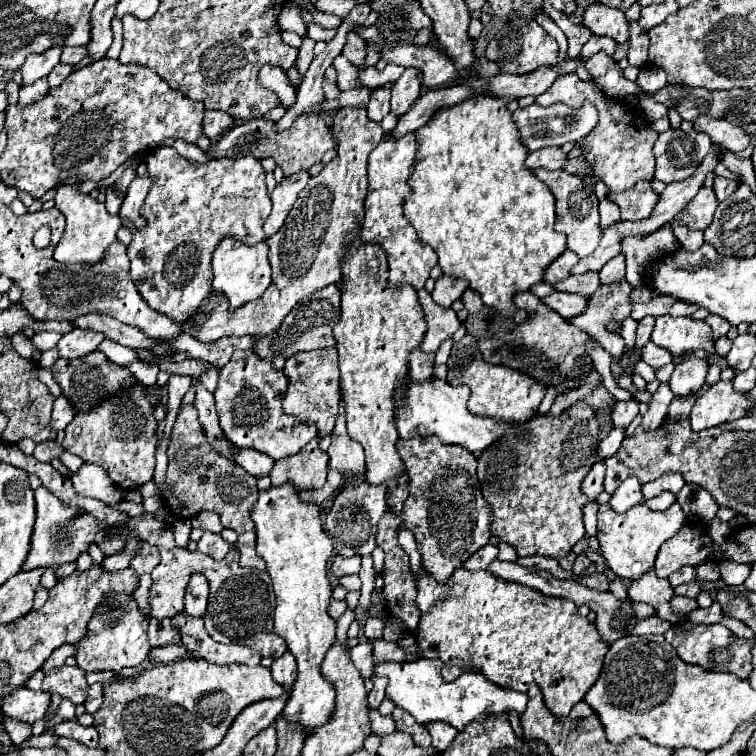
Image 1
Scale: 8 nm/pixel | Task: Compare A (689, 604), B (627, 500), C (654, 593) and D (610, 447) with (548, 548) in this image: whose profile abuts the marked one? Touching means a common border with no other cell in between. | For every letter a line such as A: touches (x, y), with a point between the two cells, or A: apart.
A: apart
B: apart
C: apart
D: touches (597, 450)

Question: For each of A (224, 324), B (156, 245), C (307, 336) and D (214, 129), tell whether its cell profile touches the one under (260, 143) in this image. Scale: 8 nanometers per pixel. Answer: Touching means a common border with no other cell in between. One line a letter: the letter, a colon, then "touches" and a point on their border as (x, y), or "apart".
A: touches (332, 134)
B: touches (249, 155)
C: apart
D: touches (225, 133)

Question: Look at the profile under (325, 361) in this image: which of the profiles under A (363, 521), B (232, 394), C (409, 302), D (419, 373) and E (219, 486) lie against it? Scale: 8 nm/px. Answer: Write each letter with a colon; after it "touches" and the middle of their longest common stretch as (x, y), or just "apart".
A: apart
B: touches (292, 414)
C: touches (338, 376)
D: apart
E: apart

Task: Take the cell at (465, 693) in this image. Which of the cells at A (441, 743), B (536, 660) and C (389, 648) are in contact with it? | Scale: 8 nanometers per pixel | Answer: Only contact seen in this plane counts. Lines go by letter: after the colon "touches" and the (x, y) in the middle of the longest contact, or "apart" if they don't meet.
A: touches (444, 722)
B: touches (470, 671)
C: touches (396, 662)

